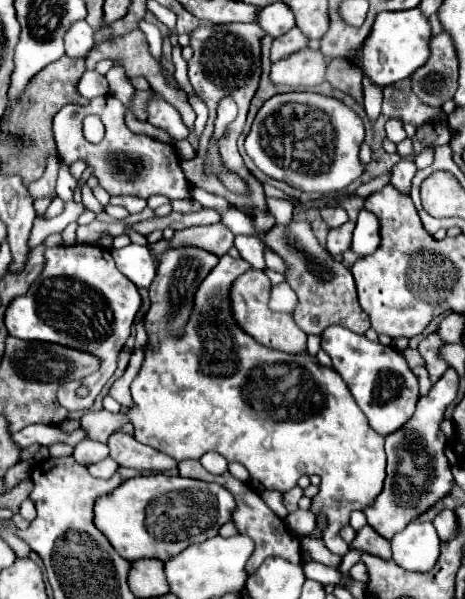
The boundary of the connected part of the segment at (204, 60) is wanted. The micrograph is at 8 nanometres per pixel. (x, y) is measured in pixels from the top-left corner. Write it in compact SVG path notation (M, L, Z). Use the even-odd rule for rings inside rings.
M221 24L221 26L201 26L191 34L191 48L193 48L193 58L187 62L189 66L189 82L195 90L195 94L207 104L209 108L209 117L207 126L199 138L199 148L197 154L190 160L182 160L181 168L185 170L185 176L191 178L191 182L196 187L203 188L211 194L223 196L229 204L233 206L241 206L241 208L257 208L257 210L267 210L267 202L265 202L265 192L263 192L263 182L257 180L247 166L243 164L243 158L237 150L237 138L245 126L245 118L247 118L247 110L249 110L249 102L257 90L259 84L259 76L261 76L261 44L259 40L265 36L265 32L257 26L257 24ZM231 94L239 106L239 116L235 118L235 122L231 124L231 128L227 128L225 136L219 140L219 152L223 158L223 164L237 172L241 178L245 178L251 186L251 196L237 196L229 190L225 190L225 186L215 178L215 176L205 176L203 174L203 156L205 150L208 149L213 134L213 120L215 120L215 110L217 110L217 102L225 96Z

